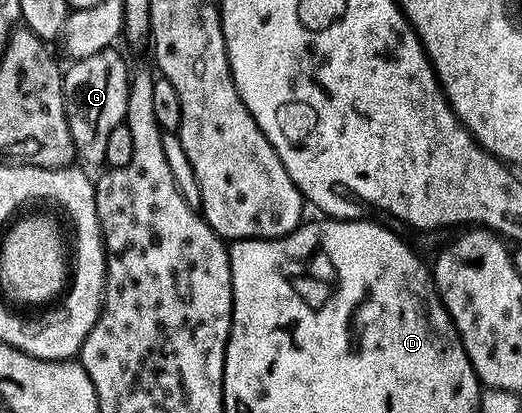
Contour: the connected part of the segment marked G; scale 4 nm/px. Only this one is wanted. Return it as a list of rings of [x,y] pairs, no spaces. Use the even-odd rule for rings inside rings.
[[[114,48],[101,50],[96,52],[96,56],[71,61],[62,75],[62,91],[74,152],[79,159],[83,158],[81,161],[87,167],[101,167],[105,163],[108,136],[112,128],[123,125],[126,120],[132,70],[126,67],[125,60],[116,51]]]

